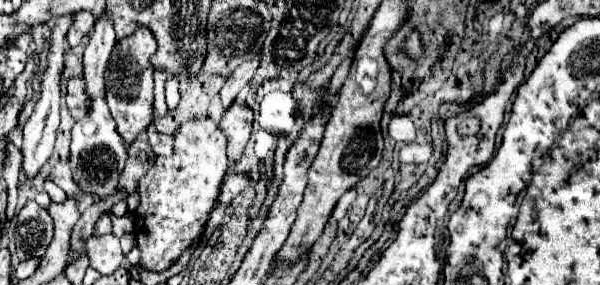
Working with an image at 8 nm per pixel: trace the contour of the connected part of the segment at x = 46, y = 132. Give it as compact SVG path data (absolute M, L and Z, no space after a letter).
M60 16L52 28L52 48L48 54L48 70L44 72L42 78L42 94L38 98L38 102L34 104L32 116L28 118L26 126L24 126L24 144L22 144L22 164L28 176L34 176L40 166L50 158L52 148L54 148L54 140L56 140L56 130L60 124L60 70L62 70L62 62L64 62L64 34L68 30L68 26L72 24L72 16Z

